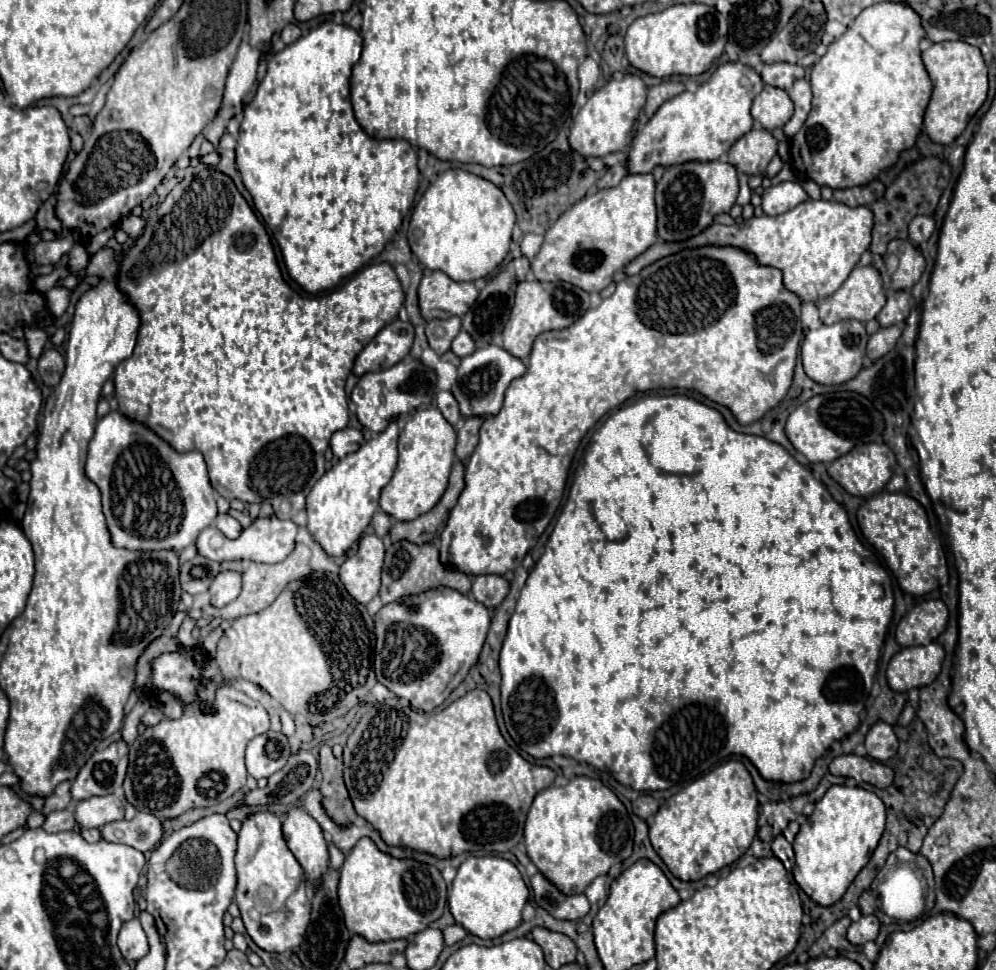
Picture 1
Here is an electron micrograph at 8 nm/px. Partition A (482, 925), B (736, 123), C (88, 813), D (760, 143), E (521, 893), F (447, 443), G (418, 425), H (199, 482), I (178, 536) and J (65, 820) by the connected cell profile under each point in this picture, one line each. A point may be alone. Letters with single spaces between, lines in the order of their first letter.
A E
B
C
D
F G
H I
J

